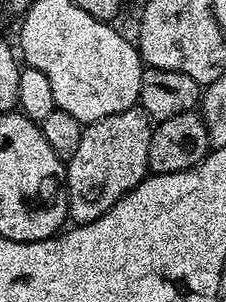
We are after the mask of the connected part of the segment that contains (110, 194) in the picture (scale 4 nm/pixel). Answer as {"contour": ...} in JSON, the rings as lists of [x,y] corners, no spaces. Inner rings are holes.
{"contour":[[[136,106],[109,114],[84,127],[81,143],[71,160],[66,161],[67,169],[67,215],[76,225],[88,224],[110,210],[125,194],[129,194],[149,175],[149,138],[153,121],[142,108]]]}

